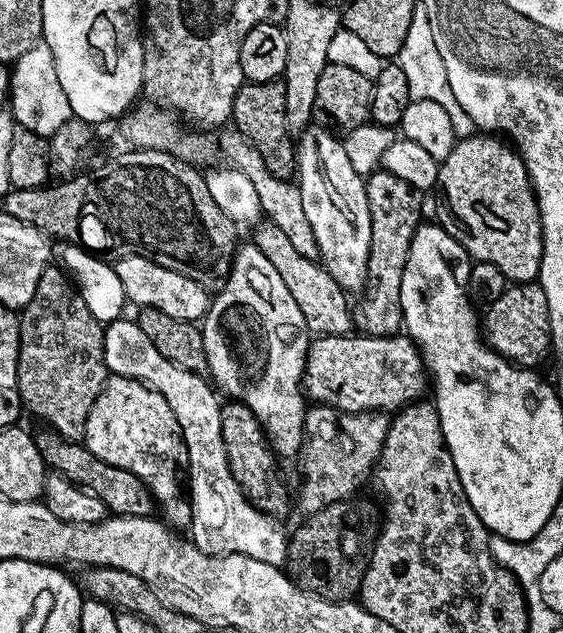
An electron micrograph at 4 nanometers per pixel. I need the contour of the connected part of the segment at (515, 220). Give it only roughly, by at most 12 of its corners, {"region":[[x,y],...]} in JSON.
{"region":[[489,132],[437,167],[440,226],[473,262],[538,281],[539,204]]}

